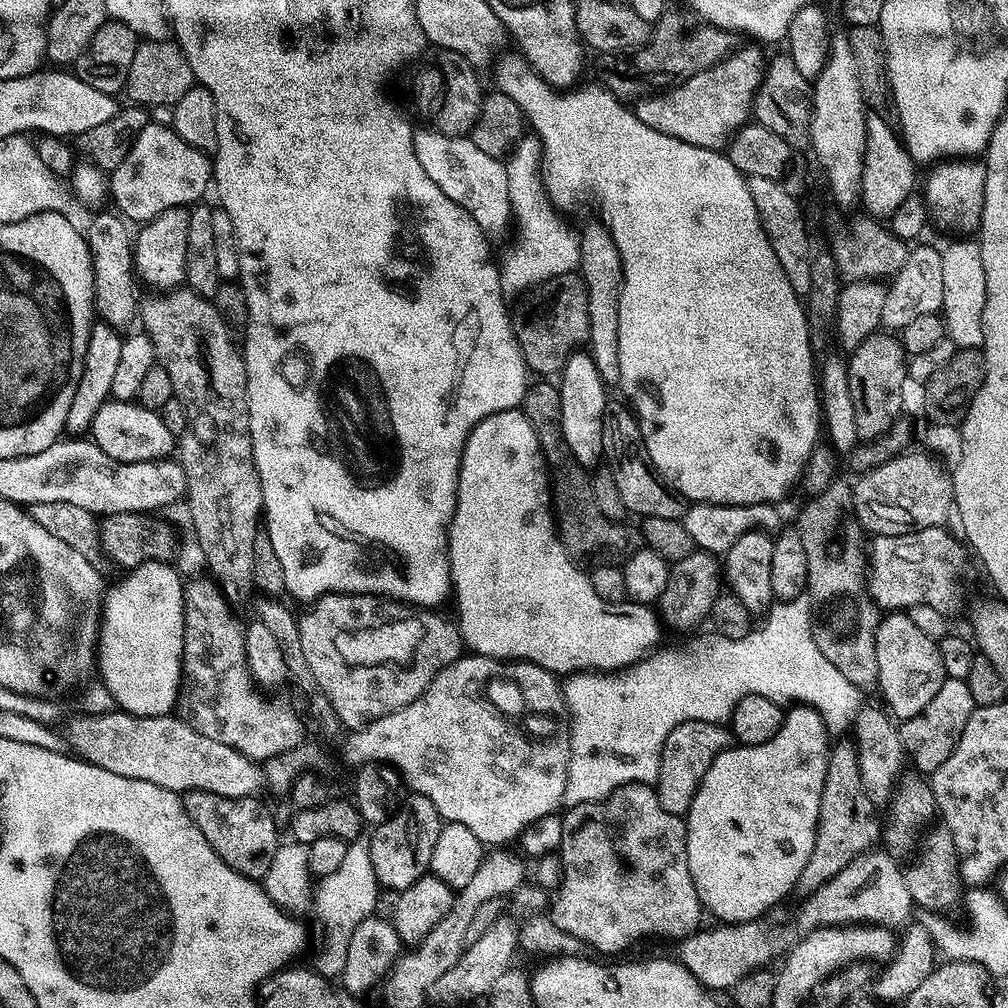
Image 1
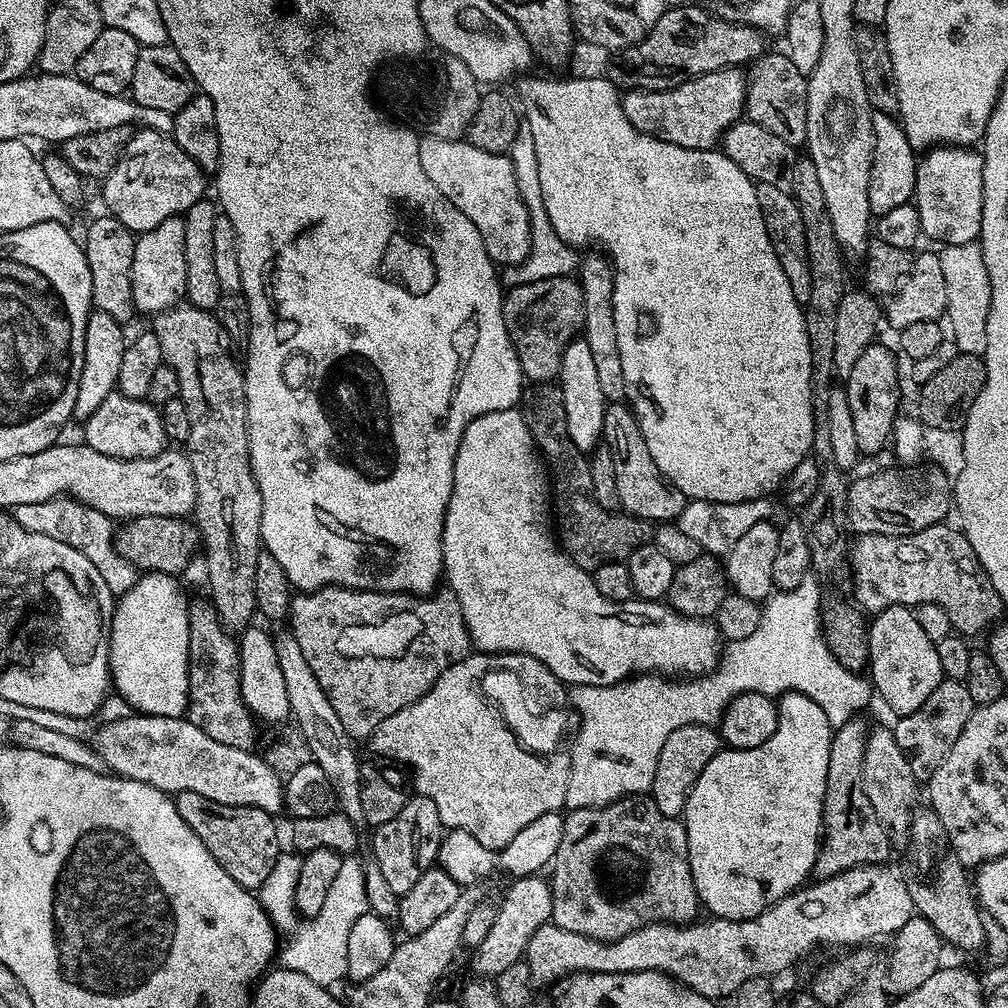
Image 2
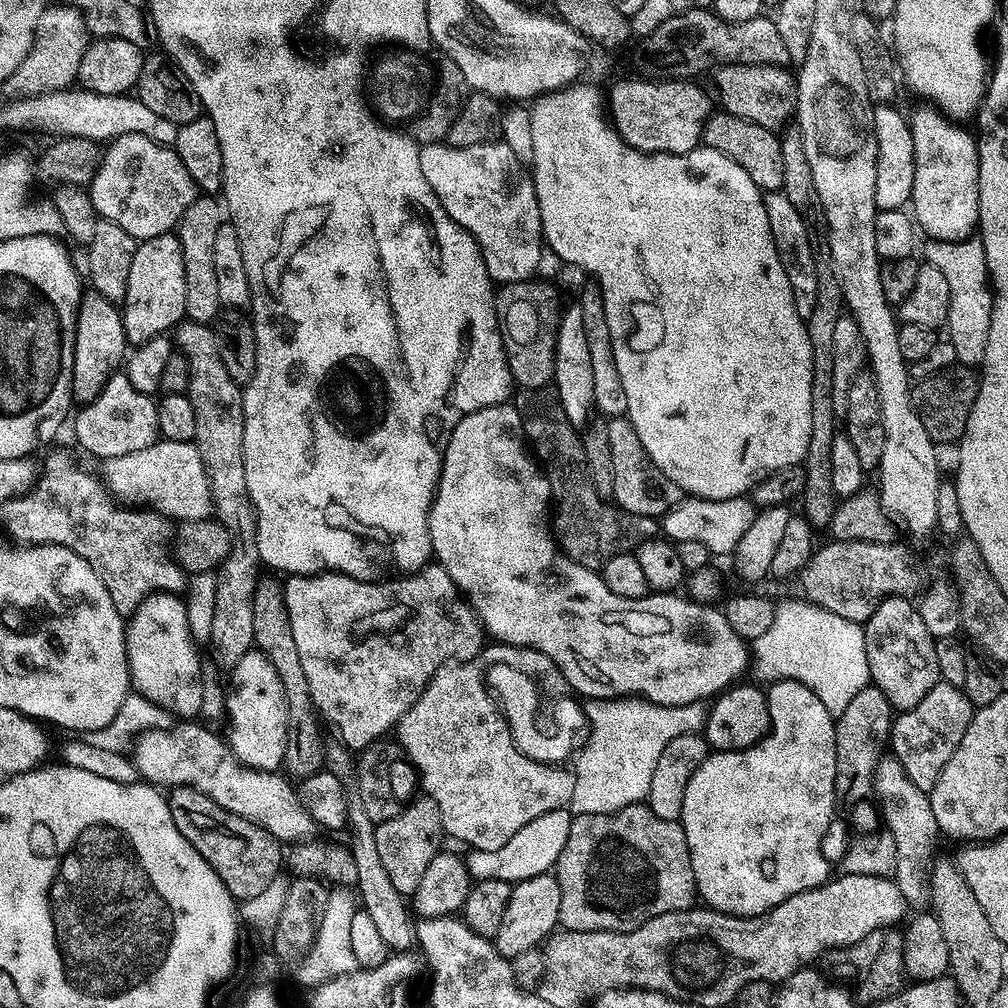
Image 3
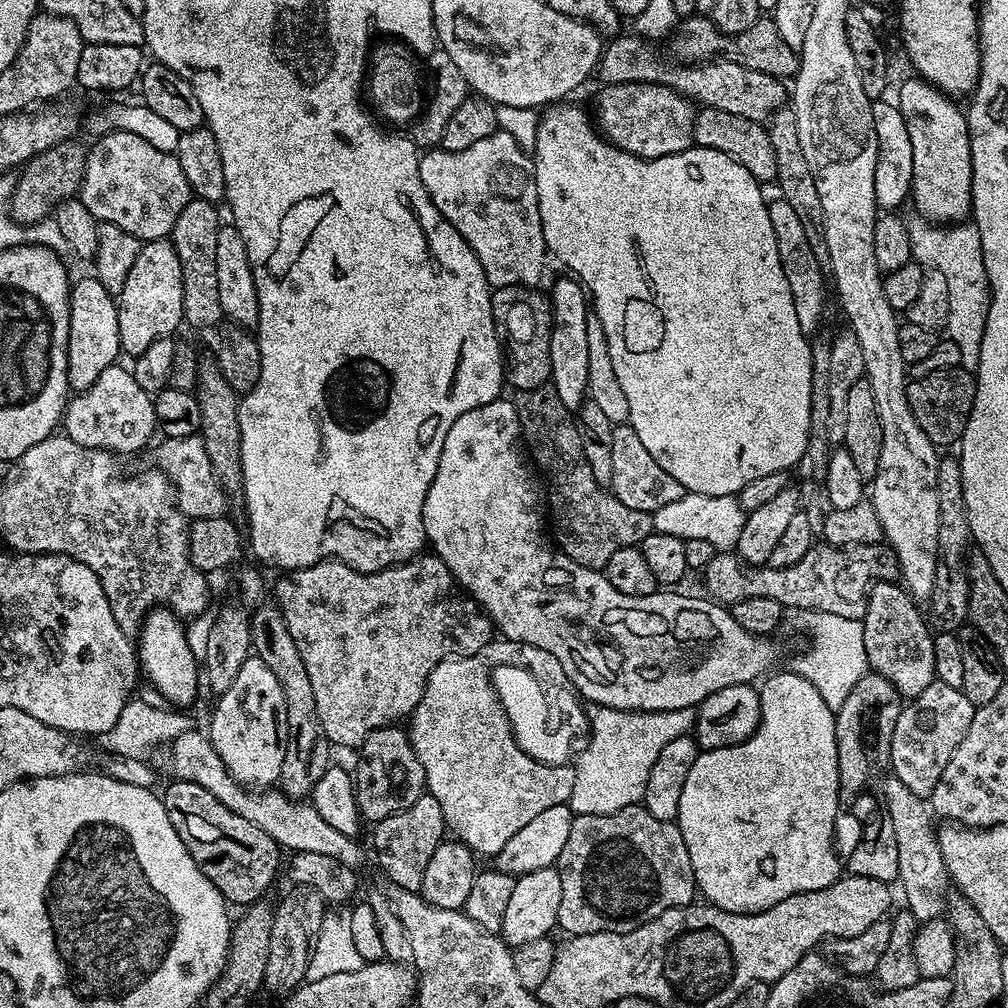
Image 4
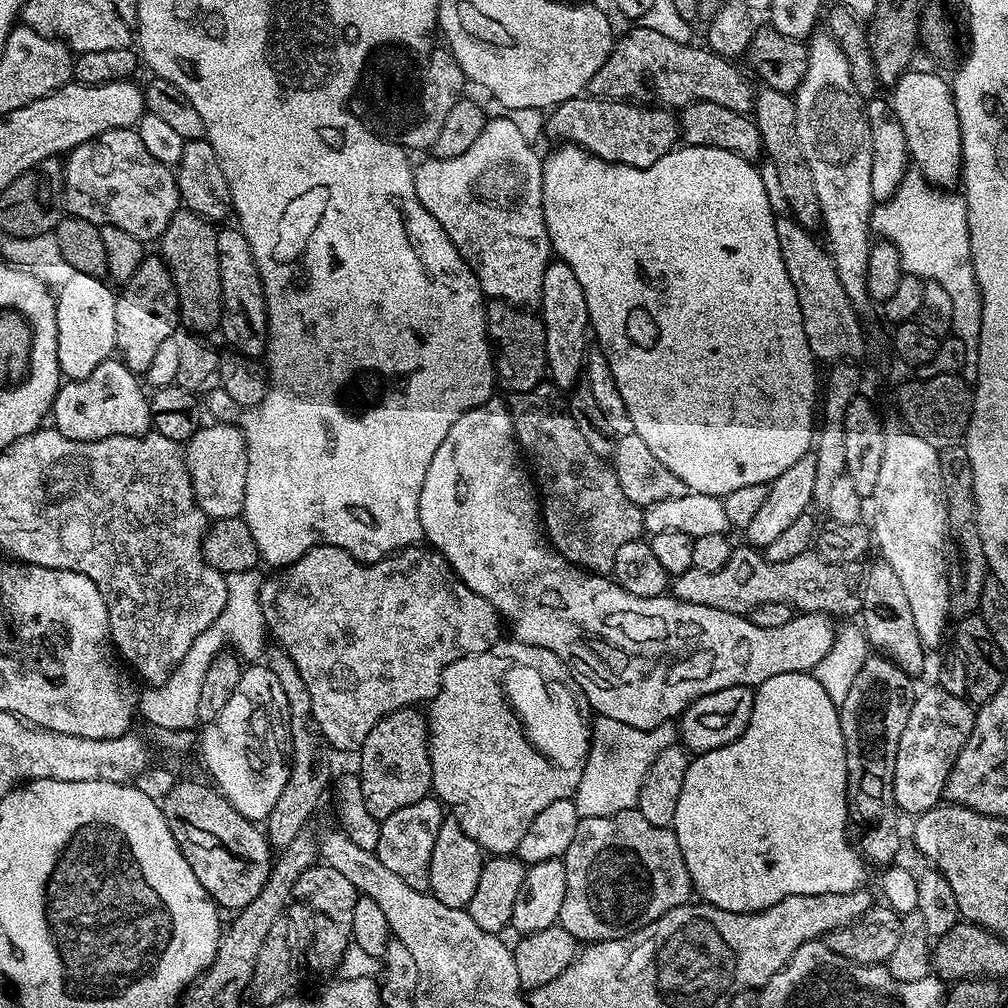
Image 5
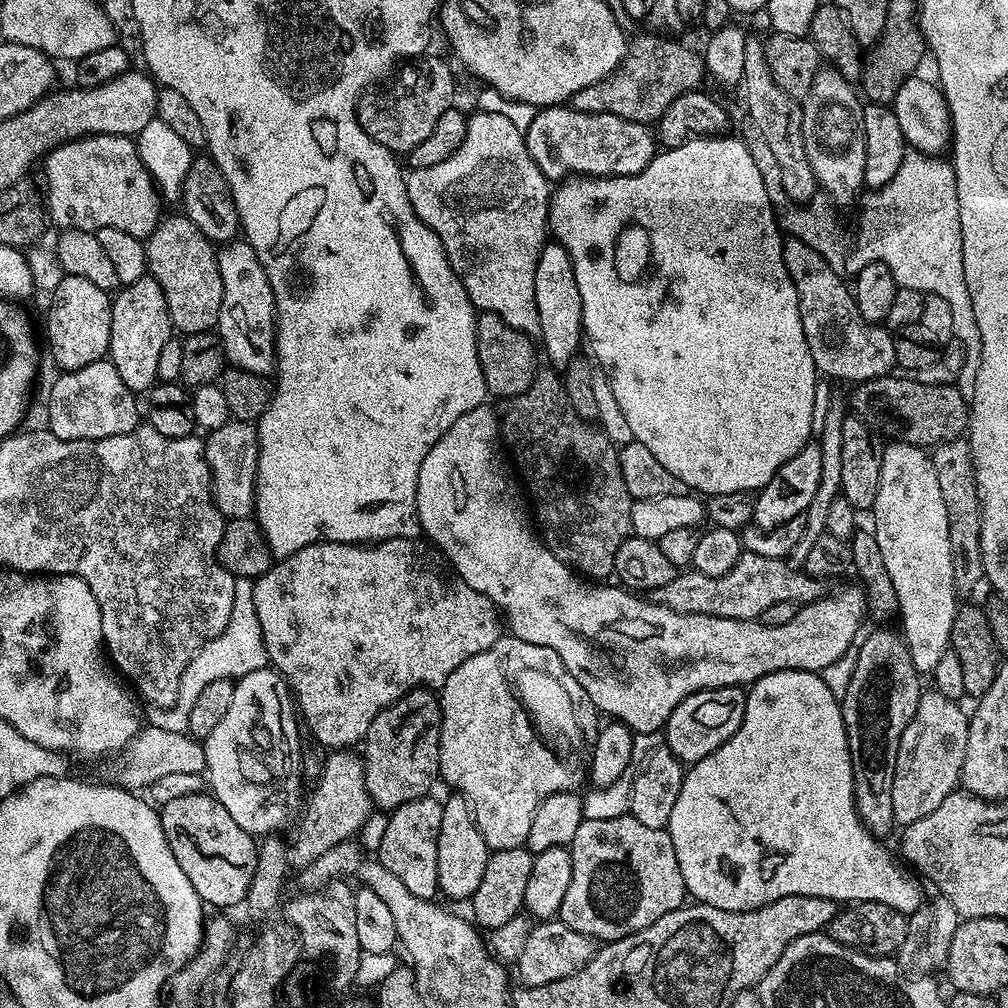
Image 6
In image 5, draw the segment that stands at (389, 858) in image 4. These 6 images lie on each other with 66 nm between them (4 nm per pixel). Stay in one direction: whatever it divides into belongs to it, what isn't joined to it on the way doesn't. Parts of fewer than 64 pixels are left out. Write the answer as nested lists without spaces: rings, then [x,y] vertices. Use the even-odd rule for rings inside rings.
[[[431,795],[424,796],[418,802],[410,802],[410,806],[402,806],[402,810],[394,810],[390,818],[379,821],[377,858],[414,890],[428,892],[430,854],[434,854],[434,842],[445,819],[445,805]]]

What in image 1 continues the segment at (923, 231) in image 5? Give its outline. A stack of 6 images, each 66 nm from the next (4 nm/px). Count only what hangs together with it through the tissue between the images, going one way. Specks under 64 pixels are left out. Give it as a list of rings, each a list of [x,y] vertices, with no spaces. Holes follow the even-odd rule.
[[[960,238],[957,244],[952,244],[941,251],[942,258],[942,294],[944,295],[944,330],[947,339],[953,340],[957,349],[977,348],[984,342],[984,327],[982,314],[986,306],[986,274],[982,270],[982,250],[979,243],[972,238]]]

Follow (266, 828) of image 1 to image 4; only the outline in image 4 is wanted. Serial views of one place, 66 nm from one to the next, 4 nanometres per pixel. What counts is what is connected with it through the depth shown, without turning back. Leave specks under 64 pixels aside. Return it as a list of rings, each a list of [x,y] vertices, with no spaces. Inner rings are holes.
[[[173,779],[171,783],[172,785],[162,792],[166,818],[170,818],[170,826],[178,830],[178,838],[182,838],[186,850],[190,850],[192,857],[199,862],[200,869],[207,874],[210,882],[214,882],[214,886],[224,895],[229,905],[255,905],[252,903],[271,886],[272,879],[280,868],[280,855],[282,855],[280,845],[274,842],[274,838],[270,838],[270,834],[266,834],[266,830],[254,826],[254,822],[246,822],[246,818],[234,814],[234,810],[222,806],[222,802],[218,802],[218,798],[210,794],[210,790],[185,780]]]

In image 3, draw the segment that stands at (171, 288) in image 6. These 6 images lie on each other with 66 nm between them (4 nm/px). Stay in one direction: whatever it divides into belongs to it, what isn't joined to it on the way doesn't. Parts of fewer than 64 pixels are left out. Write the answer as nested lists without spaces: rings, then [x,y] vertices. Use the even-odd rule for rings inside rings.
[[[200,194],[182,214],[178,235],[182,242],[182,266],[186,266],[186,306],[184,315],[189,321],[211,325],[222,307],[218,298],[218,281],[214,275],[214,241],[218,226],[226,223],[223,199],[212,194]]]

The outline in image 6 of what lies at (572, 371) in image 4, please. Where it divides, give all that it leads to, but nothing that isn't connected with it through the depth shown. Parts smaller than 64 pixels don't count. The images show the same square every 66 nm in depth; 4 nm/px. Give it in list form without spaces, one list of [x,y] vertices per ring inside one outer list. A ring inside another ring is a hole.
[[[555,242],[545,243],[542,254],[538,258],[538,270],[534,270],[534,302],[538,302],[538,322],[540,323],[539,339],[544,340],[542,352],[548,355],[548,360],[557,369],[568,367],[571,360],[577,359],[580,348],[580,340],[585,339],[584,319],[582,318],[582,294],[578,294],[578,278],[574,278],[574,270],[570,262],[570,254],[561,244]]]

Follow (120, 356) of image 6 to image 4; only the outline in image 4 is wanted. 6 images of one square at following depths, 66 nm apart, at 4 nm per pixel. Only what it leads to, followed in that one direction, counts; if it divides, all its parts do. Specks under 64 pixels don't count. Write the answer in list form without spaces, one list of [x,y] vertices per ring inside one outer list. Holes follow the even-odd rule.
[[[171,239],[141,243],[138,258],[134,258],[134,266],[130,266],[126,286],[122,286],[118,294],[116,313],[120,350],[129,358],[142,355],[154,342],[171,337],[172,331],[184,324],[182,262],[178,262]]]

